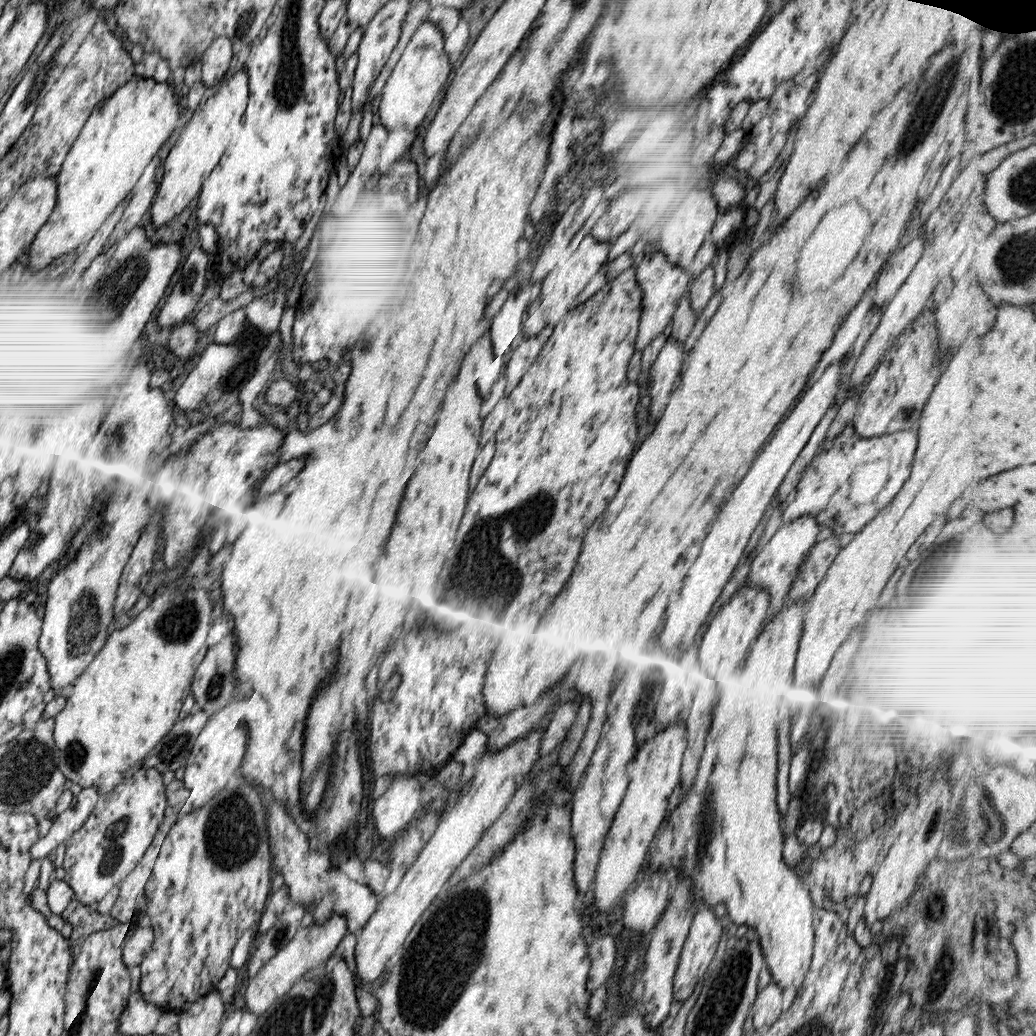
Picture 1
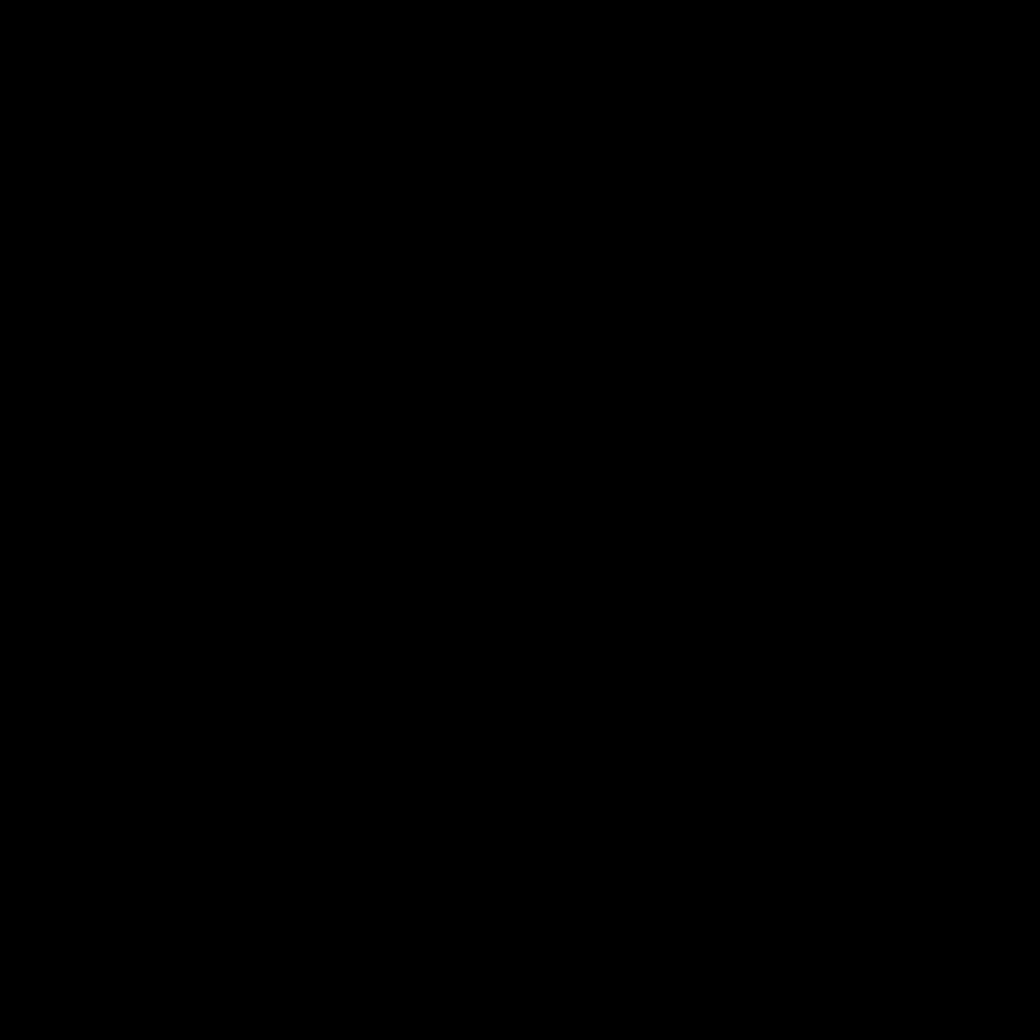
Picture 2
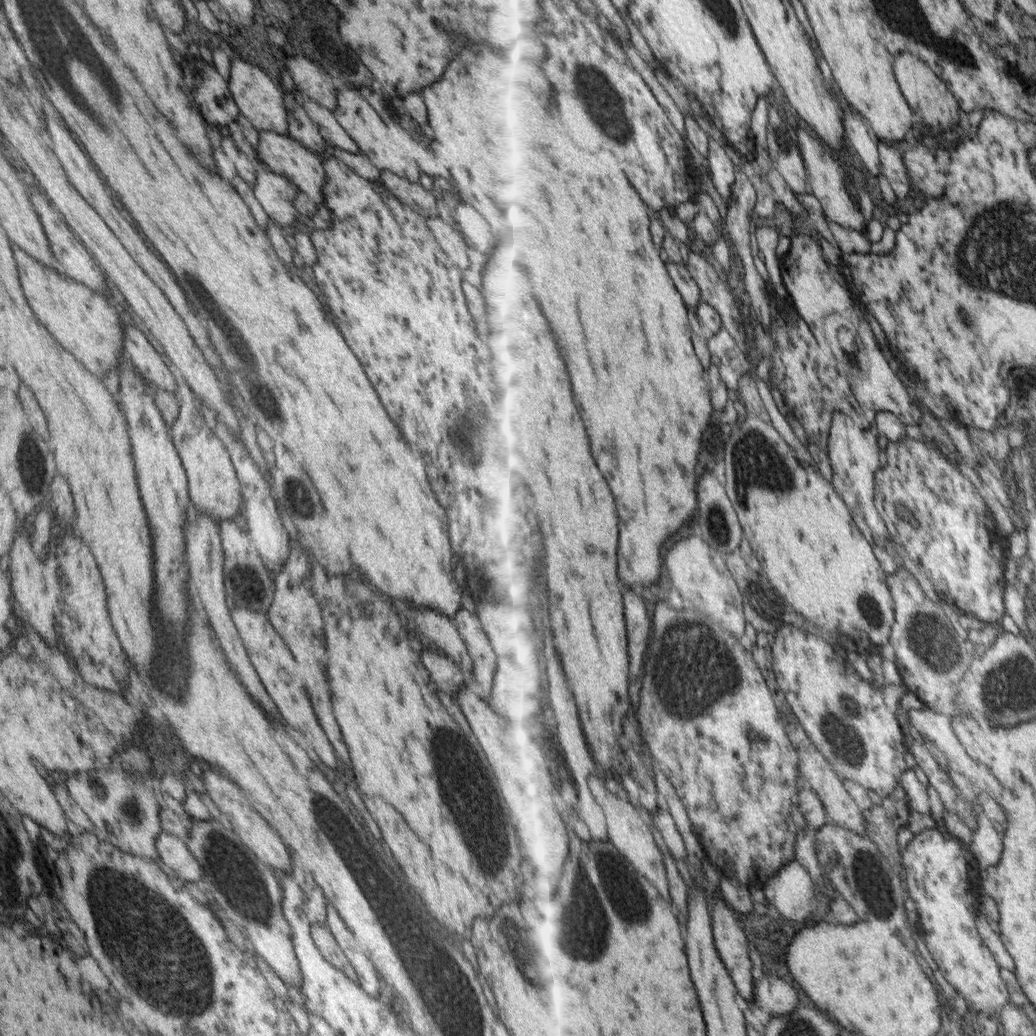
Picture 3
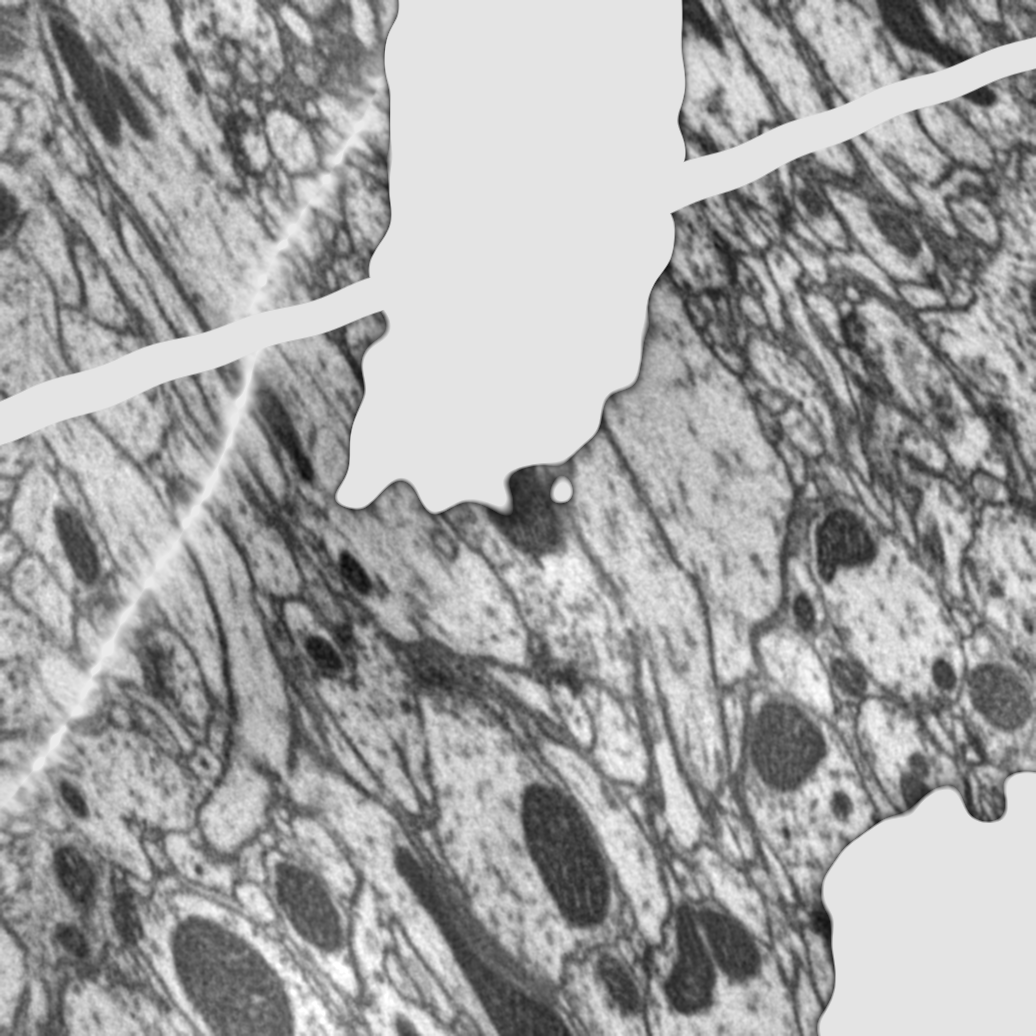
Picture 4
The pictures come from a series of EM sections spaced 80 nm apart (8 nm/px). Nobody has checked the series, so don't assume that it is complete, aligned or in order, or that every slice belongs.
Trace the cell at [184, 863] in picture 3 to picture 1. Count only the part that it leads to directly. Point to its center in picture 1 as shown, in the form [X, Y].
[767, 1007]

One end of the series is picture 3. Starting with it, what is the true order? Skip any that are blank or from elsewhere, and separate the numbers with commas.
3, 4, 1

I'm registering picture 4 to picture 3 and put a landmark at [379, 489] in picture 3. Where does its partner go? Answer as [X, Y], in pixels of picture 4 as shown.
[429, 564]

